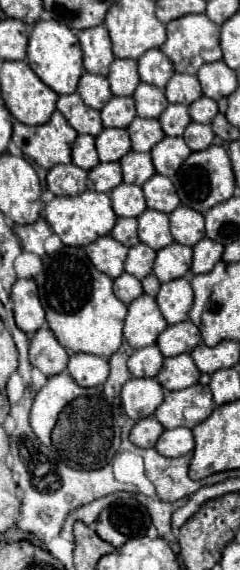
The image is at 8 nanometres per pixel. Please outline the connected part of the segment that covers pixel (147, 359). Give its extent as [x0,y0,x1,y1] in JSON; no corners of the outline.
[128,345,164,377]

